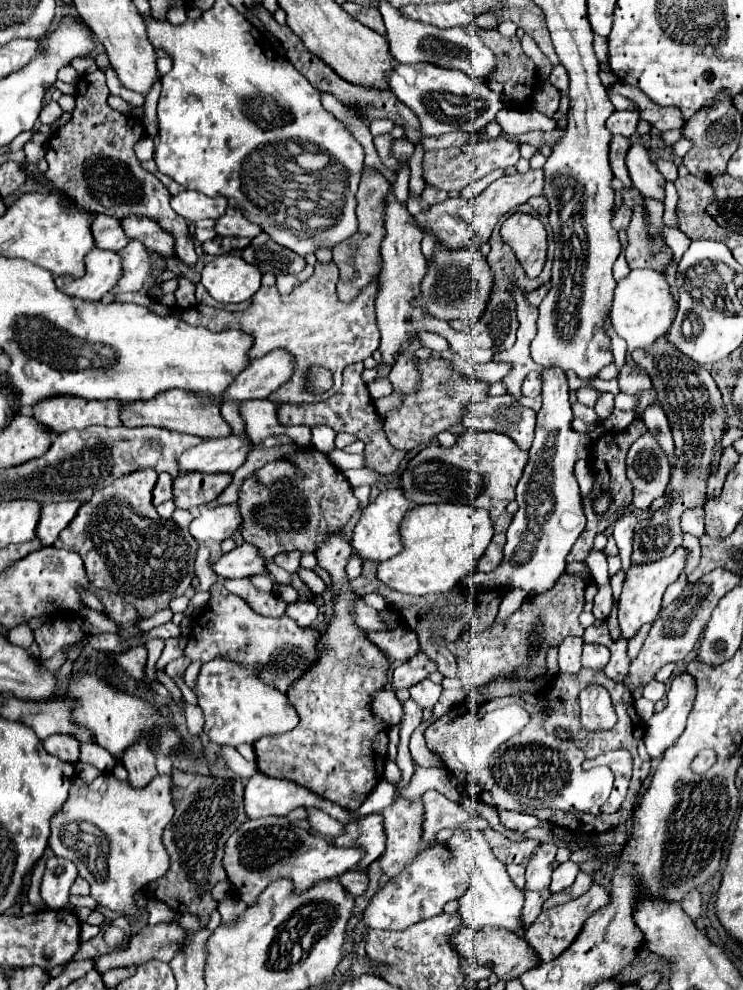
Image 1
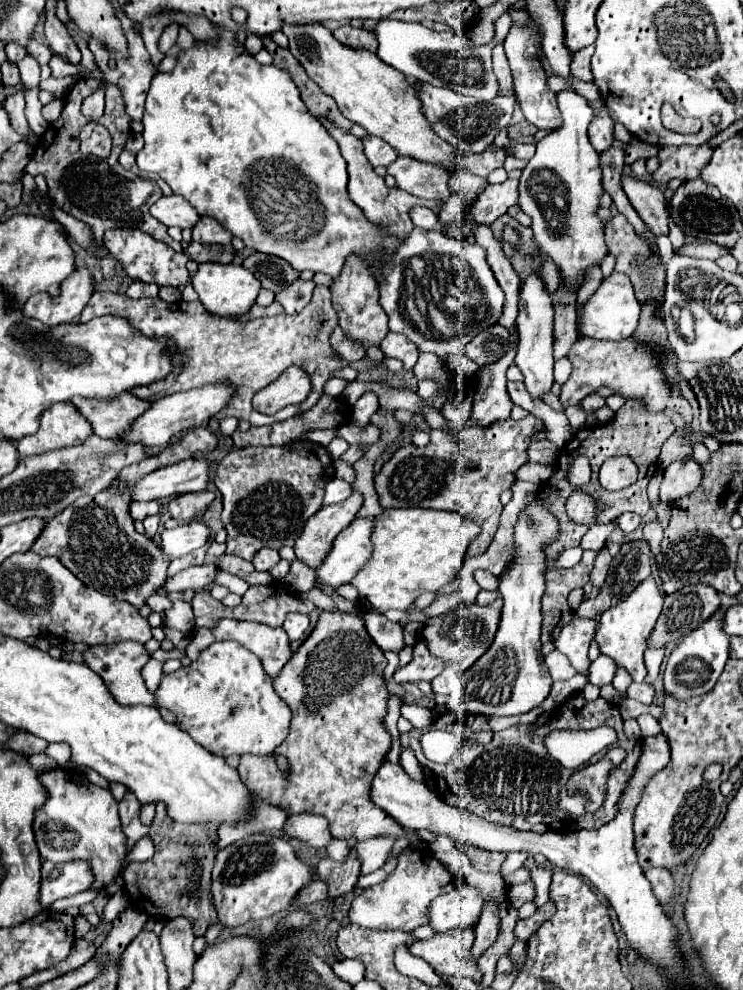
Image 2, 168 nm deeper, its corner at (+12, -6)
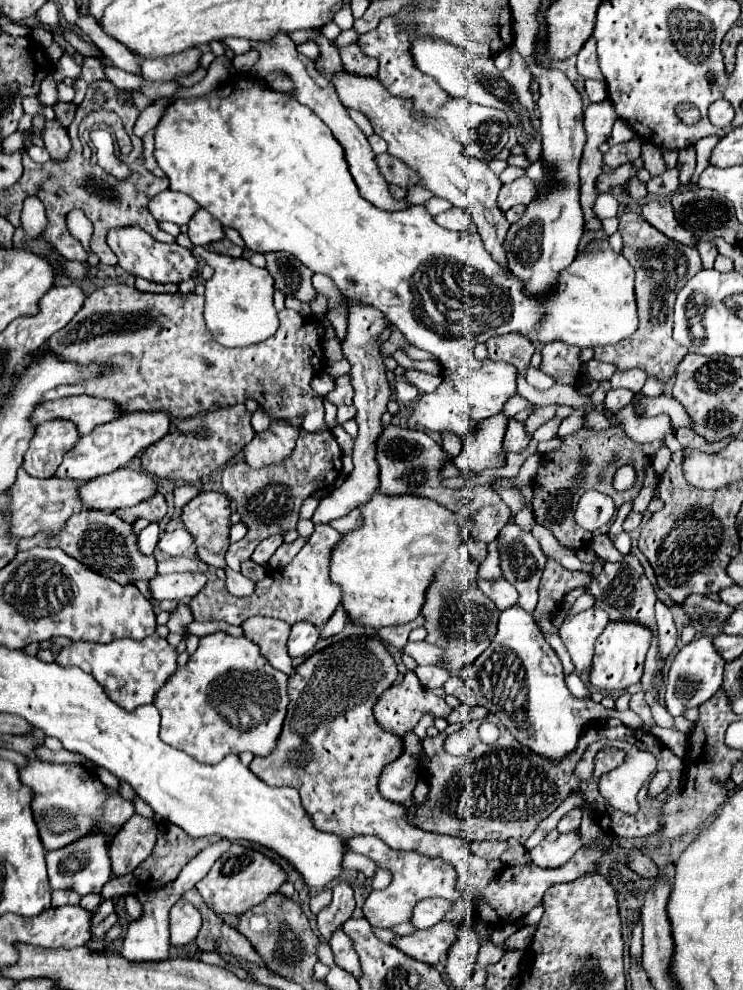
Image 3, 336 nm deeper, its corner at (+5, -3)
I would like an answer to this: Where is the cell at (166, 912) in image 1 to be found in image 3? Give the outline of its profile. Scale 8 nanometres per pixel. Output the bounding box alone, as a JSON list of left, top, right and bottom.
[121,838,231,962]

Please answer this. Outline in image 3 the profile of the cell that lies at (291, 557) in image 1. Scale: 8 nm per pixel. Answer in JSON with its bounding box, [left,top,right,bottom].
[251,536,283,566]

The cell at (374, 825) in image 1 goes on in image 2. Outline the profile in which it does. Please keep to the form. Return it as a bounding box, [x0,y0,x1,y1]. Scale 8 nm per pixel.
[318,851,360,901]

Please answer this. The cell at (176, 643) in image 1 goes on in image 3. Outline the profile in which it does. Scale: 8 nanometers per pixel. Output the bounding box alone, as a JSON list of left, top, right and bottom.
[167,602,193,634]

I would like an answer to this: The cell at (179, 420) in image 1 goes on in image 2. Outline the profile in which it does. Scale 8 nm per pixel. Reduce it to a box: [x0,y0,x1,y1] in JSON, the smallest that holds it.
[70,393,150,439]

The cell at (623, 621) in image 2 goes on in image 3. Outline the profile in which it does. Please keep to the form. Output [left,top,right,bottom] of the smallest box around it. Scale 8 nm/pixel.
[591,620,653,690]

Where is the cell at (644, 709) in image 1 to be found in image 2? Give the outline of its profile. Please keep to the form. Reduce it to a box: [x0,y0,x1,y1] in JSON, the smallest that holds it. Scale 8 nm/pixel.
[636,713,662,737]

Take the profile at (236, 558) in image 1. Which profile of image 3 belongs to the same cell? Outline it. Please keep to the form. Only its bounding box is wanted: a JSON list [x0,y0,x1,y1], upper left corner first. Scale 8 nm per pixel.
[149,572,207,600]

